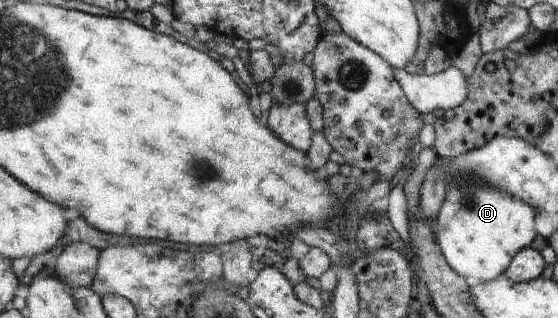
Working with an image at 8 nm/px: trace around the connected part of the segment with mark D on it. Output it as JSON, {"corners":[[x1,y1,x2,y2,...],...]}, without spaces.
{"corners":[[475,175,457,176,448,181,445,199,433,222,435,239,448,264,472,282,490,282,503,275,521,249,537,237,535,209,529,202,492,186]]}

